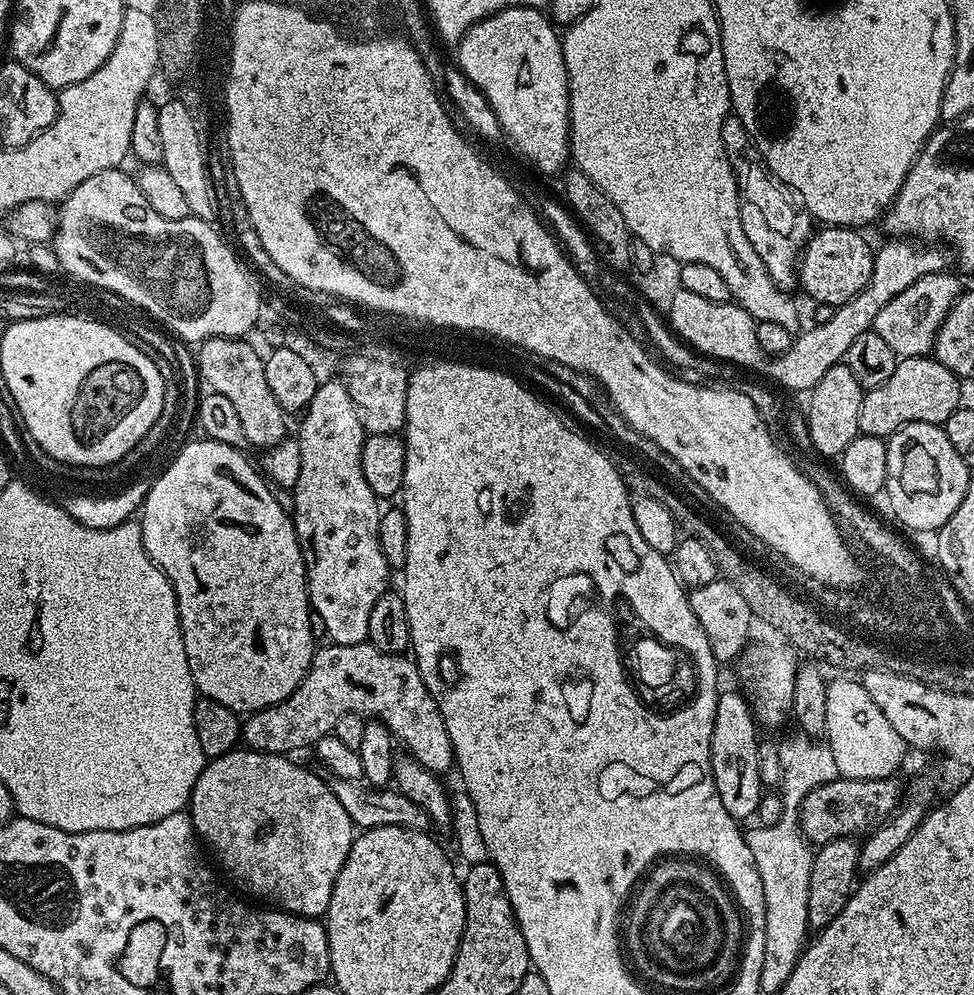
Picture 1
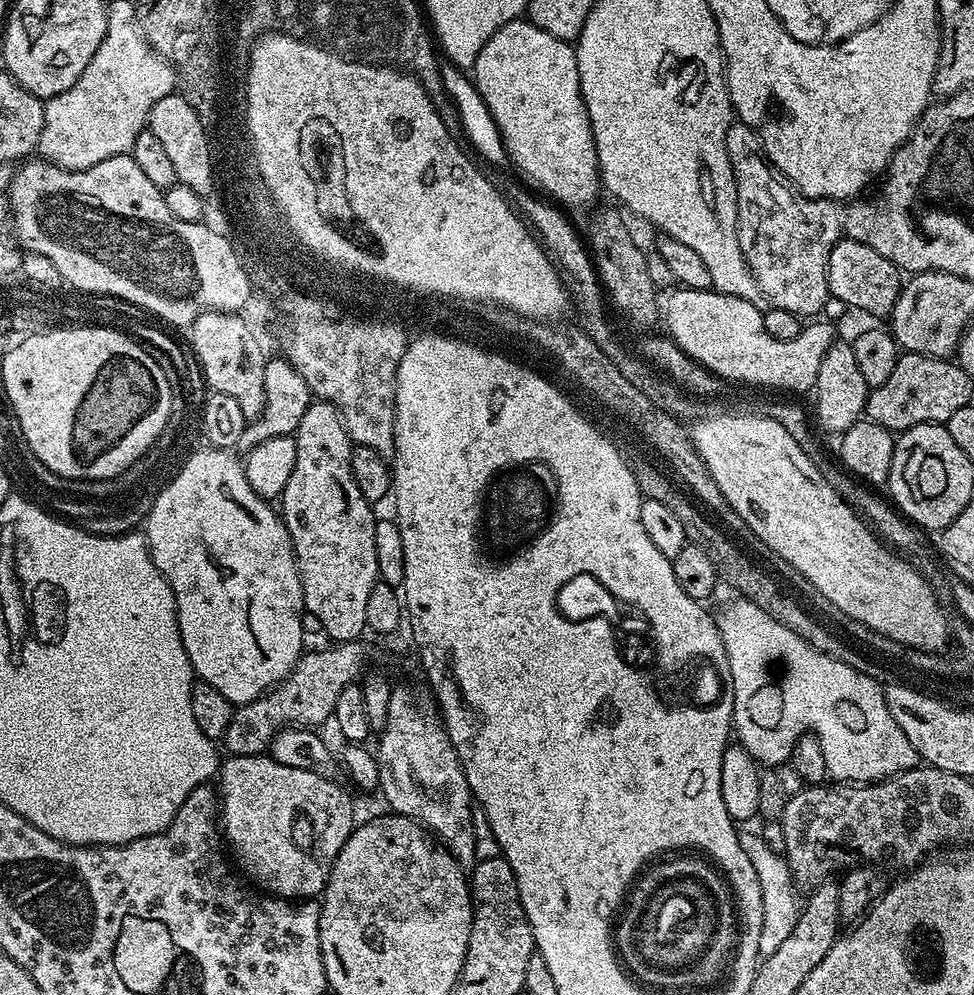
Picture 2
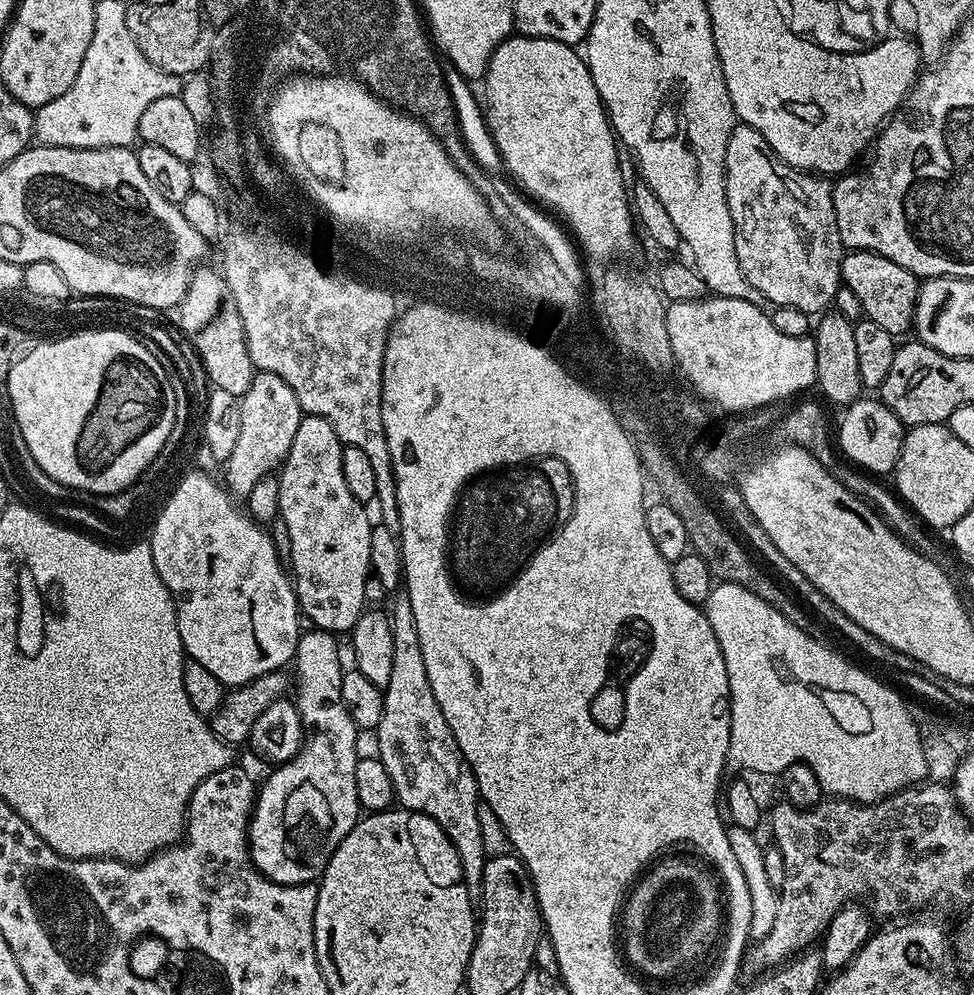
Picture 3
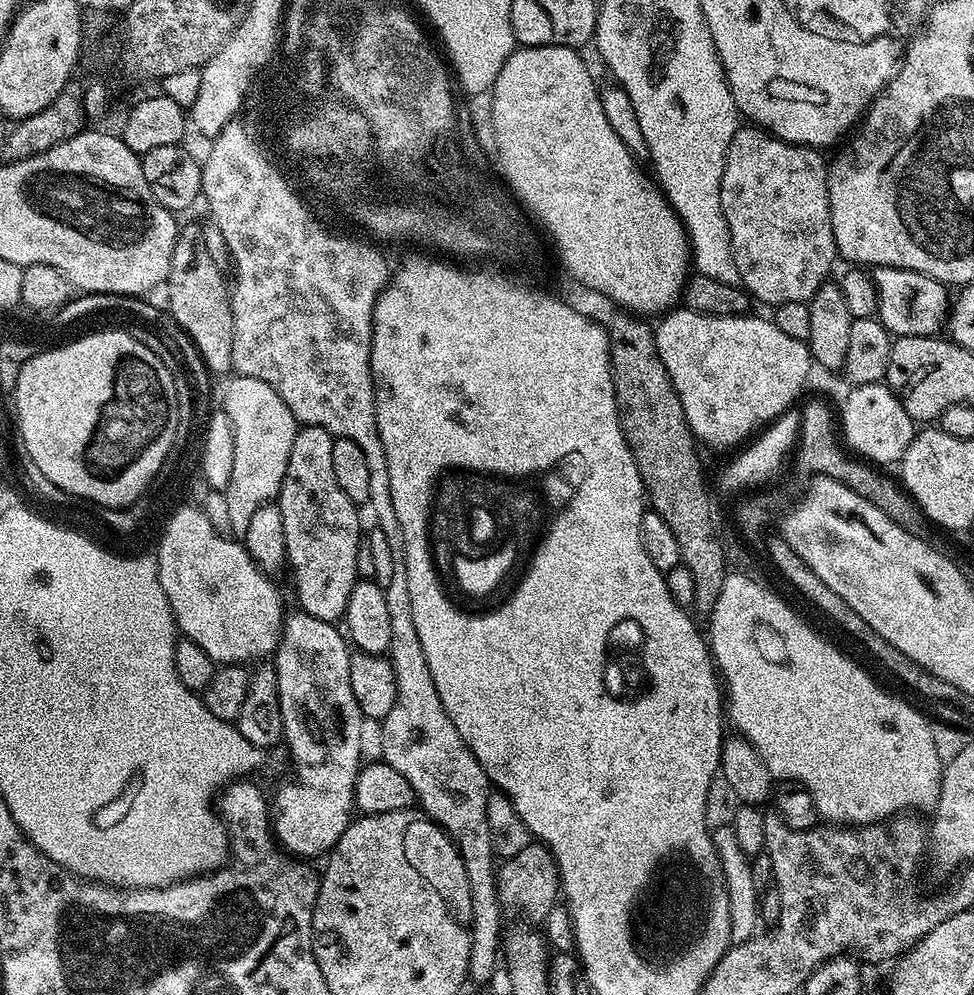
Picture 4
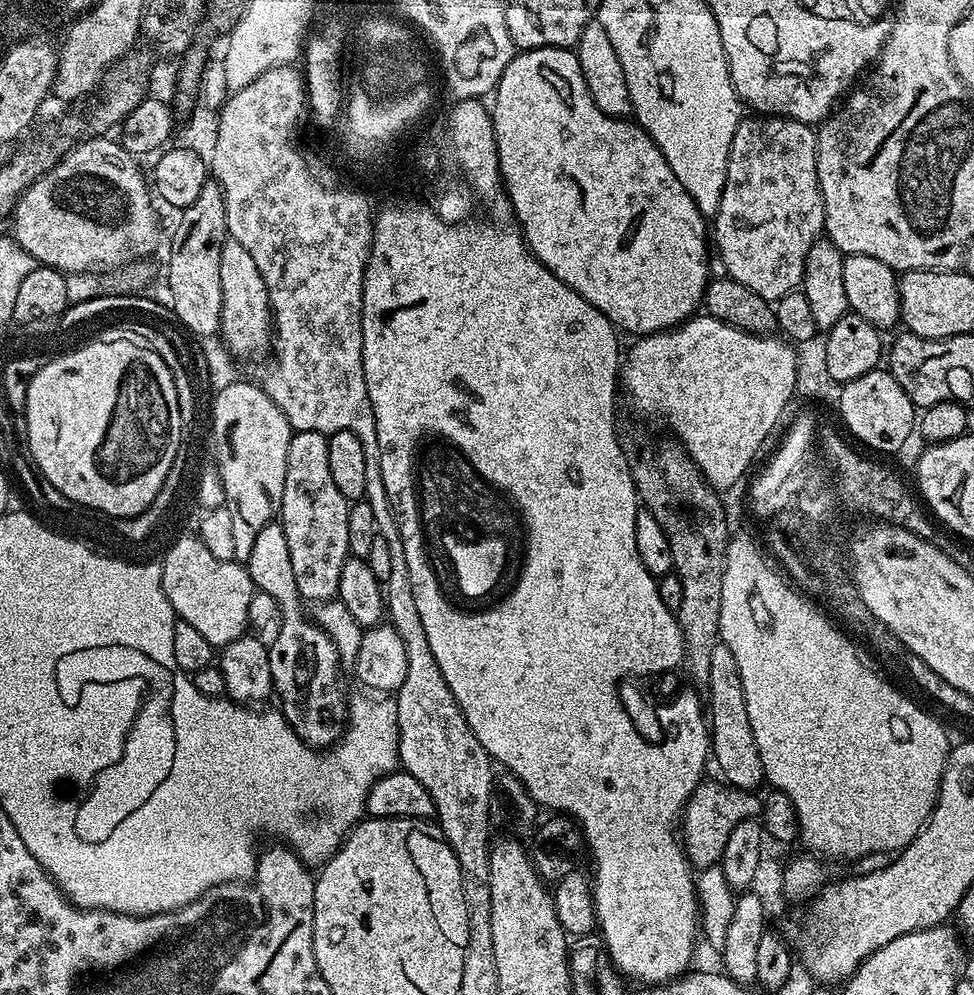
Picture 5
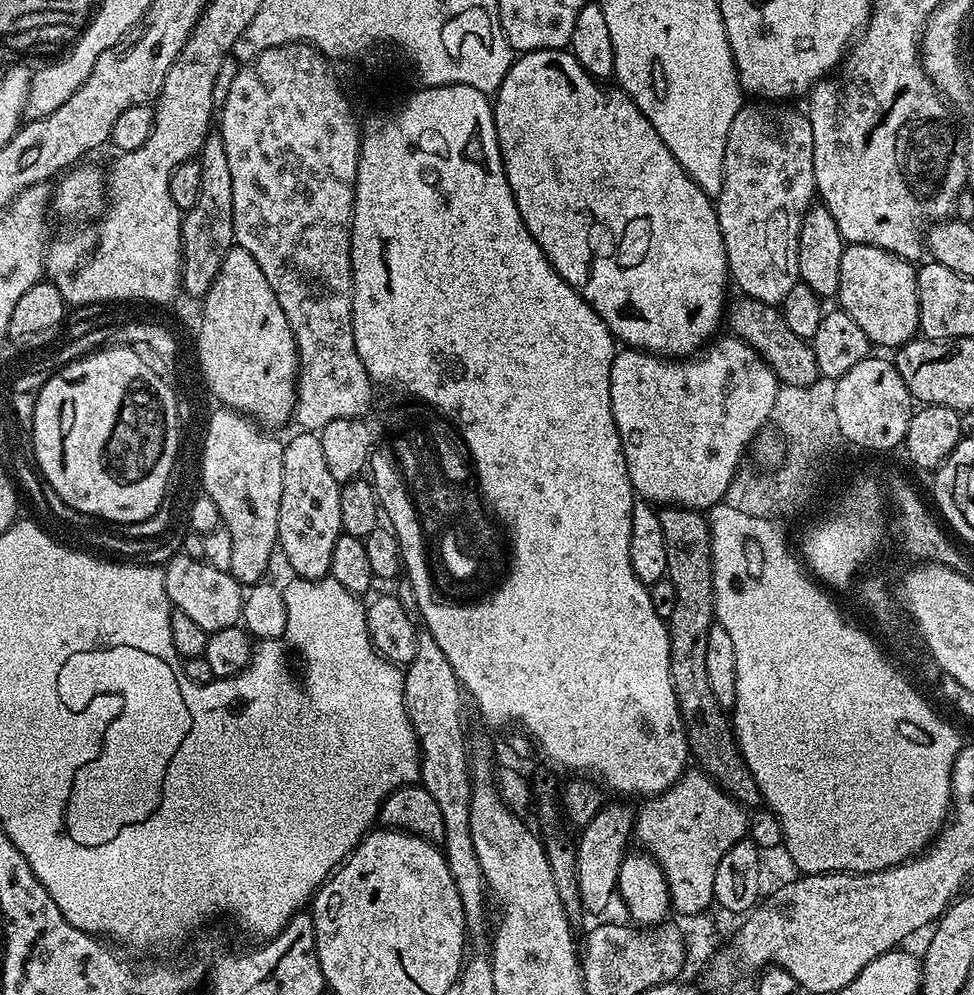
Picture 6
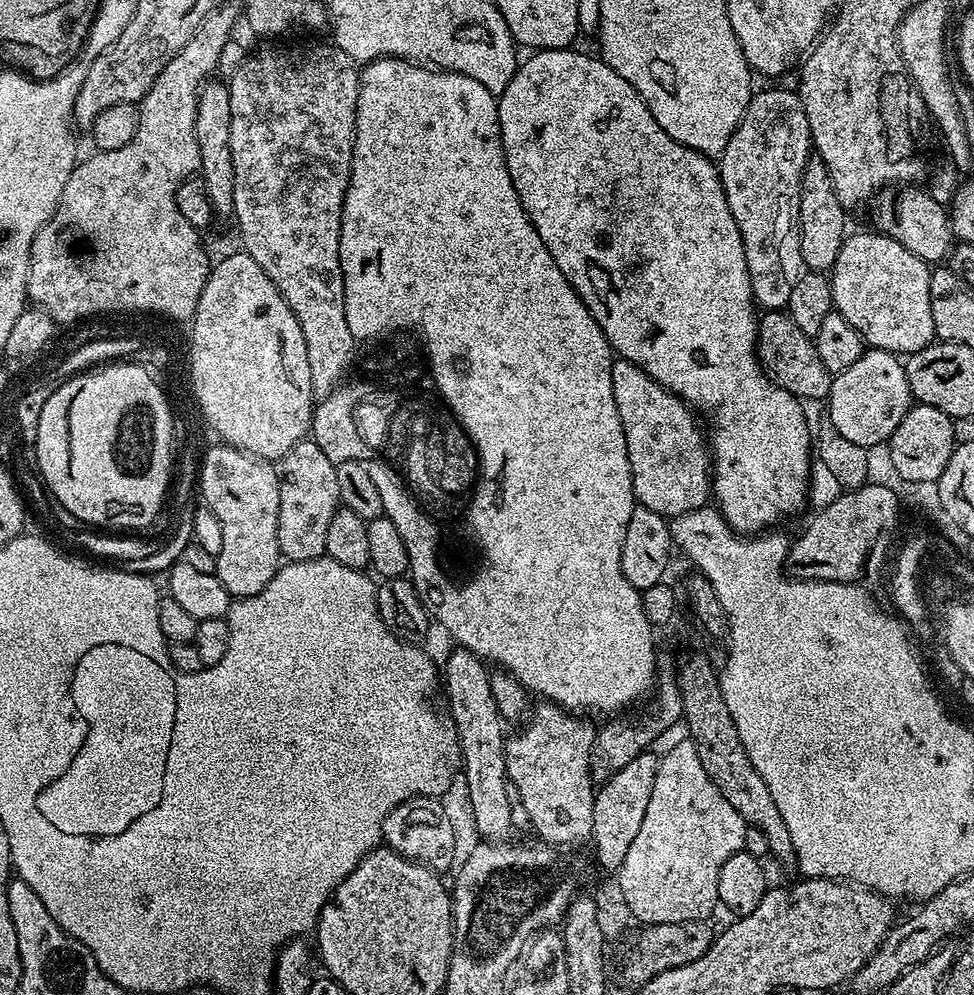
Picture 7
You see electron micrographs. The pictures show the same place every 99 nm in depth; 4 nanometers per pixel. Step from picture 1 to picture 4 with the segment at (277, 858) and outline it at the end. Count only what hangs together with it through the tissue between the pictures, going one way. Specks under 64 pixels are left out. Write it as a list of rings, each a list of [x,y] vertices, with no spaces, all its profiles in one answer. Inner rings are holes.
[[[303,610],[295,611],[289,611],[284,617],[280,645],[274,653],[274,669],[284,727],[283,739],[292,751],[292,768],[296,771],[296,780],[286,781],[277,790],[276,797],[271,797],[270,815],[276,842],[285,852],[297,858],[323,857],[332,851],[338,838],[342,838],[354,819],[356,776],[362,767],[360,747],[364,744],[366,718],[350,686],[352,652],[345,633],[331,620],[319,620]]]

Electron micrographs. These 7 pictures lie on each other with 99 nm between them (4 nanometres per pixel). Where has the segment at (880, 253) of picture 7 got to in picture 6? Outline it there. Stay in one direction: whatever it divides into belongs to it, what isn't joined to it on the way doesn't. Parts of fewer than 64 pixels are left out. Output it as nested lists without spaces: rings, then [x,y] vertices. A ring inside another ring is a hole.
[[[848,244],[842,254],[836,295],[839,307],[866,331],[869,343],[895,350],[915,337],[918,322],[916,268],[881,247]]]

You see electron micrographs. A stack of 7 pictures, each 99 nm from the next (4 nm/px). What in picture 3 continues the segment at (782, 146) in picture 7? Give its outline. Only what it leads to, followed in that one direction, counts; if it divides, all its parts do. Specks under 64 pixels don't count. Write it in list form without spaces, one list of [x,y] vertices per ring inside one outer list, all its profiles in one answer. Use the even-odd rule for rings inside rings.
[[[737,123],[730,134],[730,142],[726,142],[724,185],[730,218],[734,222],[734,254],[738,254],[738,266],[742,266],[746,282],[762,293],[772,306],[794,306],[794,310],[809,314],[831,309],[836,291],[842,286],[840,264],[846,255],[834,218],[833,181],[790,167],[772,153],[758,130],[749,124]]]

